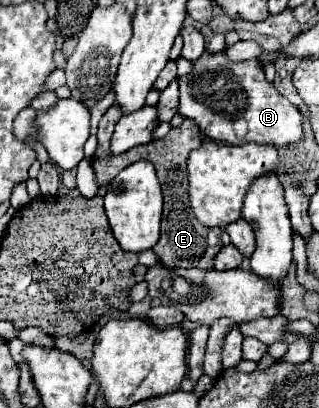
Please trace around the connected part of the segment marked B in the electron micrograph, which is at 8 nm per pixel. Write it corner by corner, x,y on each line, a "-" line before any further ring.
205,51
197,61
195,69
179,77
181,97
179,113
187,119
193,119
201,131
213,141
229,145
273,145
285,147
301,141
303,137
303,115
289,103
277,89
265,79
263,69
257,59
233,63
221,53

